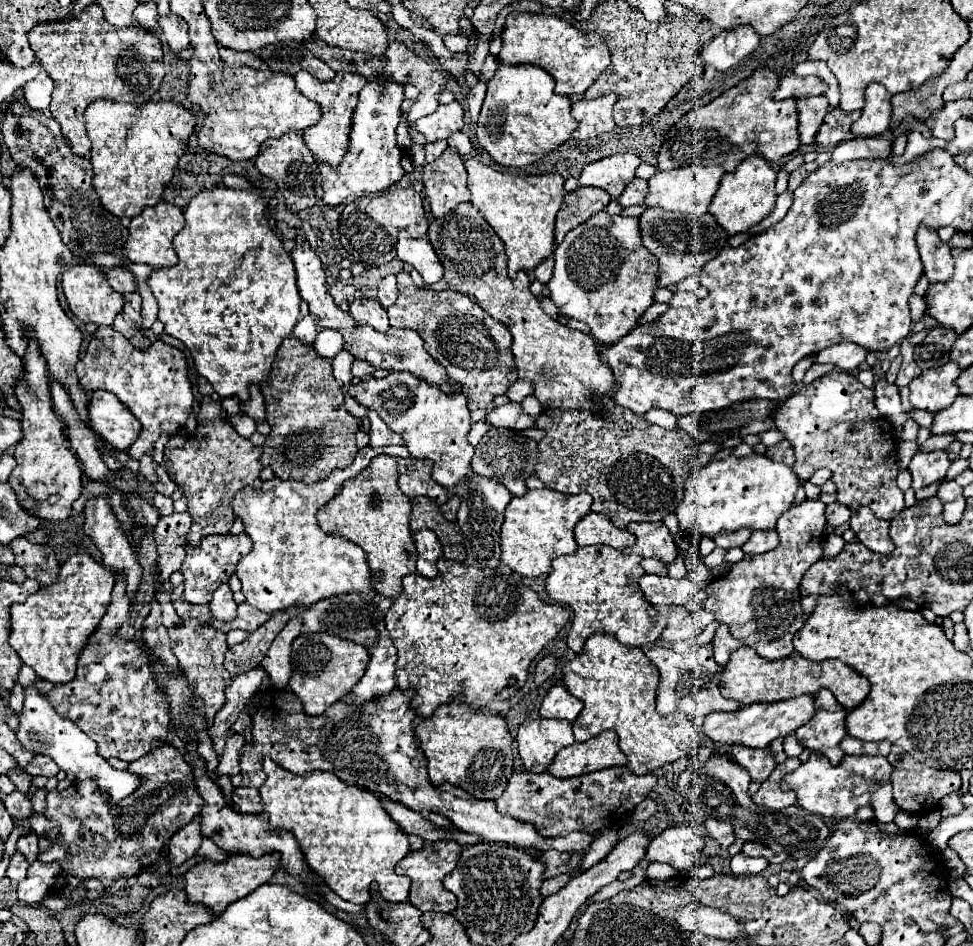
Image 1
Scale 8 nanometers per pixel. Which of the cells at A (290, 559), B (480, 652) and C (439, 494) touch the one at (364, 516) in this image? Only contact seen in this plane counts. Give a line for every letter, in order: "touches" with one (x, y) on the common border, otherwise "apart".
A: touches (338, 493)
B: touches (402, 585)
C: touches (397, 480)

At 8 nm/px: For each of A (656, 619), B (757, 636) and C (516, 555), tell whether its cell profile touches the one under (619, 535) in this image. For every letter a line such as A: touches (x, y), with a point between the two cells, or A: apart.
A: touches (601, 544)
B: apart
C: touches (574, 527)

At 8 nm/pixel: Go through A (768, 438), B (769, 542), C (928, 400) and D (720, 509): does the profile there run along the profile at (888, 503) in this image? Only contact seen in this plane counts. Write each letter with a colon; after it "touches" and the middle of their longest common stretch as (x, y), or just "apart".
A: touches (781, 431)
B: apart
C: apart
D: touches (796, 473)

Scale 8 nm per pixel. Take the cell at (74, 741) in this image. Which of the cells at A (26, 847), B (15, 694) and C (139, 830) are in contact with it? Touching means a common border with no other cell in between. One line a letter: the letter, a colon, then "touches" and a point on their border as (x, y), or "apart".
A: apart
B: touches (23, 701)
C: touches (106, 792)

